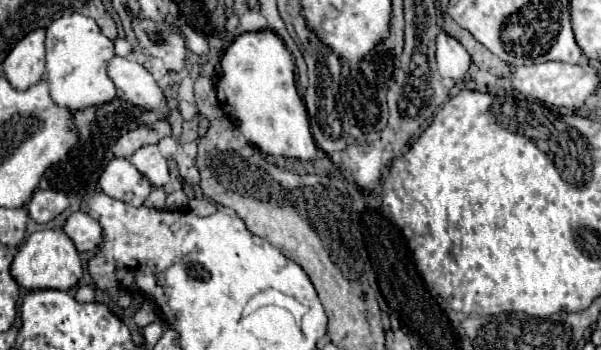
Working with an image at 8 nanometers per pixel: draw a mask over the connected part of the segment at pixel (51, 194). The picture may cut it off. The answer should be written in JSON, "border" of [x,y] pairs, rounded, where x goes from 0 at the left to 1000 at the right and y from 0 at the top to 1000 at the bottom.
{"border":[[[63,540],[57,546],[43,597],[47,597],[47,614],[60,637],[80,637],[93,614],[100,614],[113,586],[116,586],[116,574],[105,549],[90,546],[90,540]]]}

